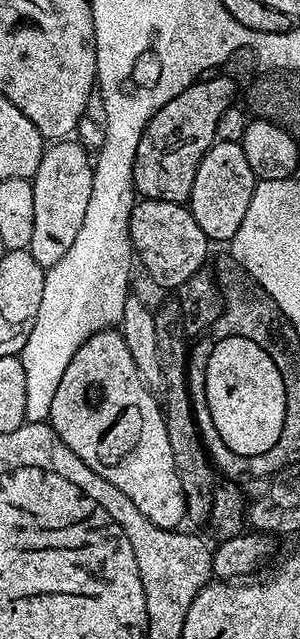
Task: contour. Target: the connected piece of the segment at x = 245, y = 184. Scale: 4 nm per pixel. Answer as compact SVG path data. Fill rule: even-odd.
M216 140L205 156L201 159L201 163L197 167L197 179L193 179L193 191L189 198L189 208L193 219L197 219L197 227L201 227L201 231L205 231L208 242L215 243L215 241L223 241L223 243L230 242L233 235L237 235L237 227L241 227L241 219L245 219L245 210L249 207L249 199L253 199L253 191L257 184L257 178L255 173L249 167L249 159L245 159L245 151L242 144L238 141L221 141Z

